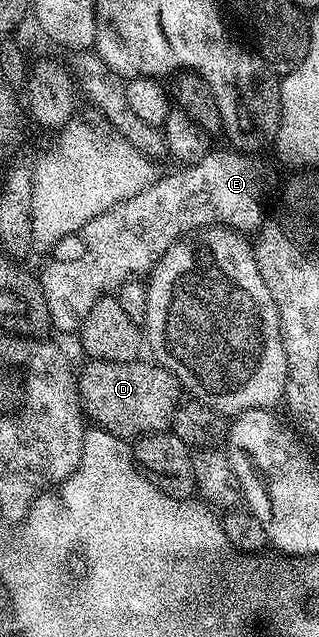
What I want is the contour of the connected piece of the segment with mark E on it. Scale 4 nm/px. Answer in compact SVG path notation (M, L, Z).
M212 150L201 162L176 167L176 172L156 179L141 194L135 194L125 202L105 210L93 218L79 232L65 237L50 249L51 257L38 273L45 302L51 315L51 327L55 332L78 333L83 319L103 296L118 293L119 287L128 280L143 278L168 250L181 239L198 234L208 228L232 228L244 234L258 233L269 212L267 204L267 168L255 154L238 150L219 152Z

